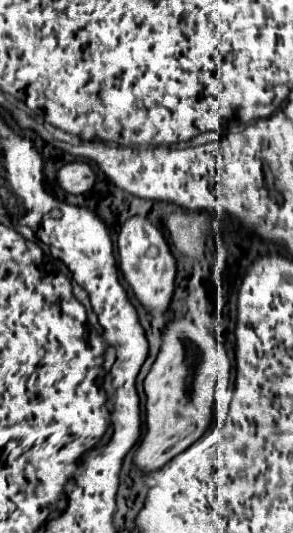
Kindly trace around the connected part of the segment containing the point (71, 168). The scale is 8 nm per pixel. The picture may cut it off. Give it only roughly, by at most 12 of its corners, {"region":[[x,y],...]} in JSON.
{"region":[[70,162],[58,170],[60,186],[82,194],[96,184],[86,162]]}

